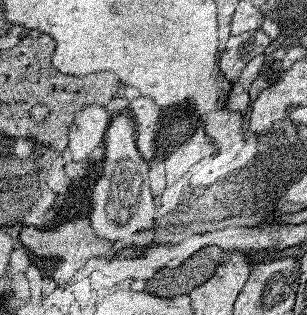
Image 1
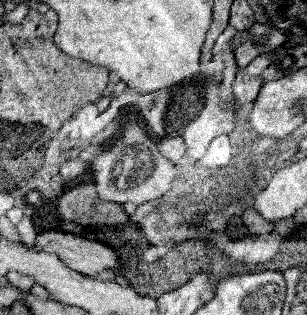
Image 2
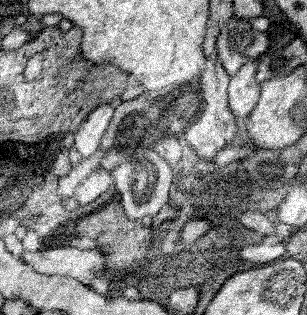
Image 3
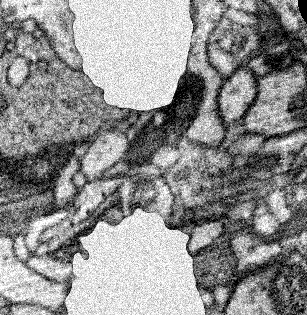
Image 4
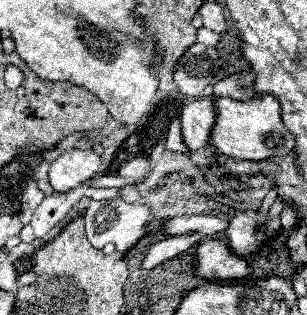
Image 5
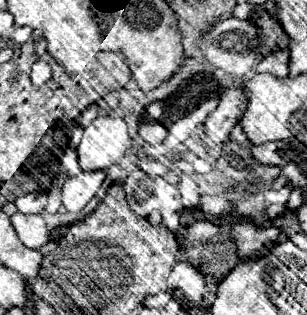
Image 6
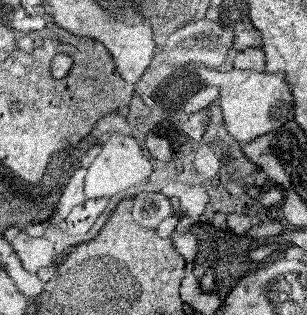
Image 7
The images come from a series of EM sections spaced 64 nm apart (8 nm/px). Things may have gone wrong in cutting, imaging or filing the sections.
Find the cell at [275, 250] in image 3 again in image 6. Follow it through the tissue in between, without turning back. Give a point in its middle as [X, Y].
[250, 239]

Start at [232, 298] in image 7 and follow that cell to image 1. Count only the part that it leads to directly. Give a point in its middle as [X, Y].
[271, 289]

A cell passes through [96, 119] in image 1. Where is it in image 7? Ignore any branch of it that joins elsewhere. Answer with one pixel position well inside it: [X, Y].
[121, 164]

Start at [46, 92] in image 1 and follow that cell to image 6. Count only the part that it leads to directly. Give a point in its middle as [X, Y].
[11, 120]

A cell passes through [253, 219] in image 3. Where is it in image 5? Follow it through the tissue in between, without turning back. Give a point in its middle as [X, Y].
[180, 226]

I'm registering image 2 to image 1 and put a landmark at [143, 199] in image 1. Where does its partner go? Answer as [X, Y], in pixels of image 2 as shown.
[158, 170]

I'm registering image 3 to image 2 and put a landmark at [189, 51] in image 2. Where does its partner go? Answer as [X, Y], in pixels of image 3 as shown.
[197, 49]

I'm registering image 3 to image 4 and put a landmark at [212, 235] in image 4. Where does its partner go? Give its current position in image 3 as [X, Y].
[201, 232]

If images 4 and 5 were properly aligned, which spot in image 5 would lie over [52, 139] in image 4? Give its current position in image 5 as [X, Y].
[19, 146]

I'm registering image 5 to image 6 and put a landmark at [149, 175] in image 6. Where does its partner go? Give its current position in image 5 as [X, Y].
[113, 204]

